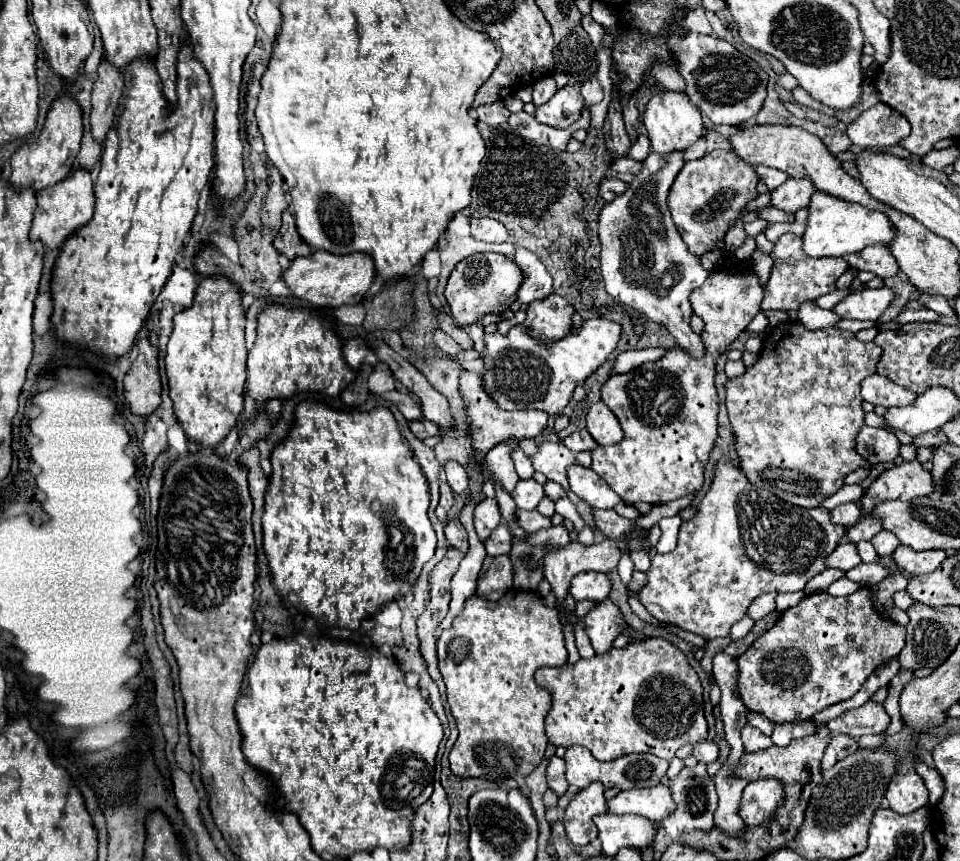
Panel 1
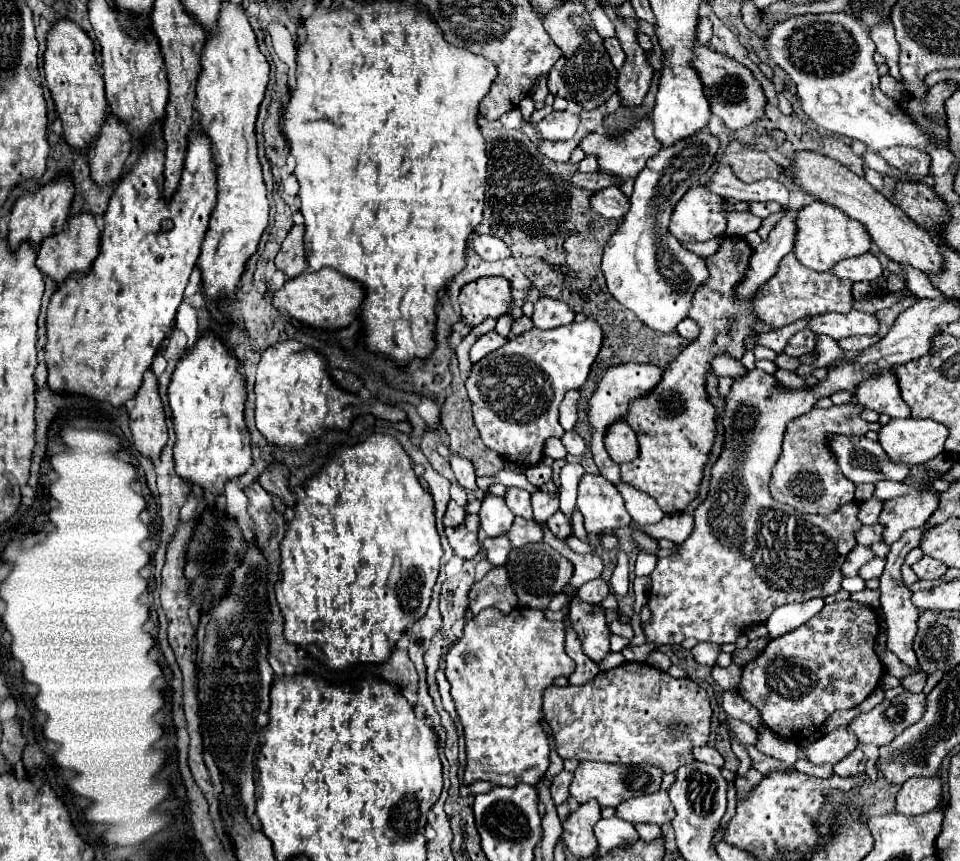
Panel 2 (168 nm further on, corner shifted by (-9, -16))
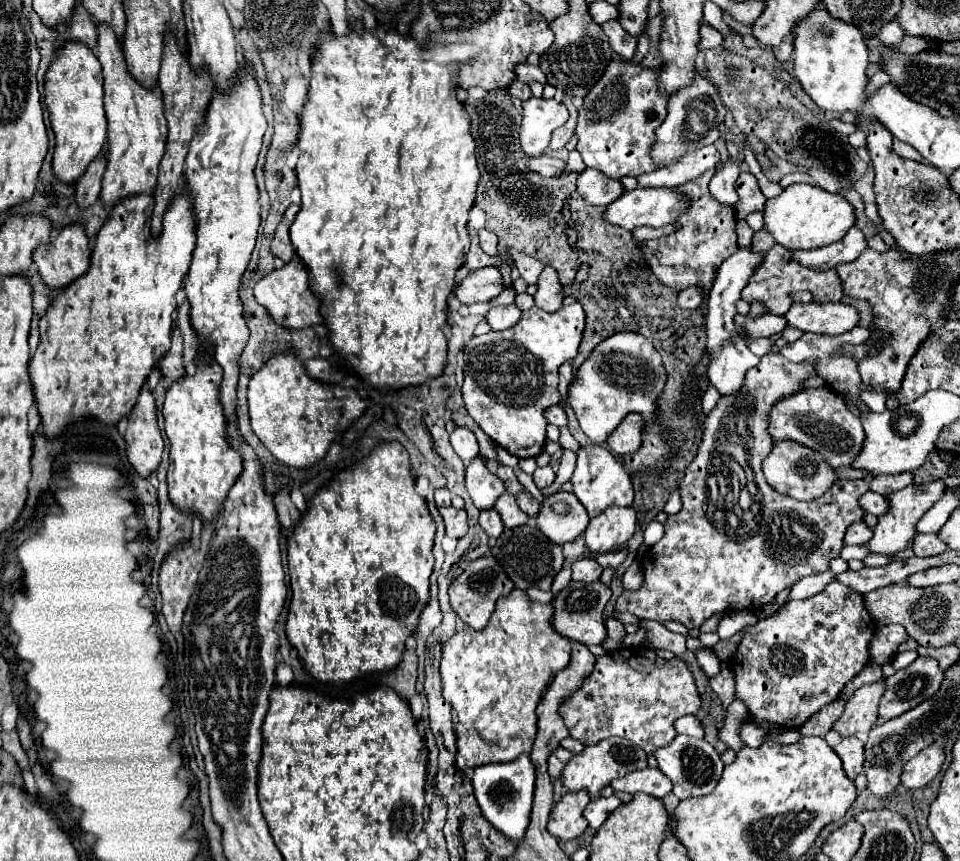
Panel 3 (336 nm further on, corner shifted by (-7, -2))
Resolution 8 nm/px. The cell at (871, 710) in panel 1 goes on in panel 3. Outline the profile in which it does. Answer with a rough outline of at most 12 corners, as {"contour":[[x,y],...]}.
{"contour":[[917,658],[885,680],[879,718],[897,718],[939,690],[943,670]]}

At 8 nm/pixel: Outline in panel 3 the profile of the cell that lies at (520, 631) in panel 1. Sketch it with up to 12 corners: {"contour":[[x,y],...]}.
{"contour":[[513,590],[443,642],[459,770],[513,762],[569,664],[553,606]]}

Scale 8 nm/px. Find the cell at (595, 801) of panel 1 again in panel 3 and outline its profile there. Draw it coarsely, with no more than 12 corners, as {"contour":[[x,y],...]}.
{"contour":[[569,792],[553,808],[547,830],[557,840],[579,838],[589,826],[589,792]]}

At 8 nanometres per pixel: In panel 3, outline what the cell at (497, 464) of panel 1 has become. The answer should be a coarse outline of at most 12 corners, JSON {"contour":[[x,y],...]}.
{"contour":[[529,492],[517,494],[517,504],[525,514],[535,516],[539,502]]}

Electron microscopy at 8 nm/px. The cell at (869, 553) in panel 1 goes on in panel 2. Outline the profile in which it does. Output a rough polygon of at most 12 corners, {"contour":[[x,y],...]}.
{"contour":[[873,558],[859,576],[863,580],[879,578],[885,568],[885,558]]}

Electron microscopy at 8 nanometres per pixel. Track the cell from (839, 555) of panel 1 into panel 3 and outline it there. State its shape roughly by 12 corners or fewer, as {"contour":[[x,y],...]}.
{"contour":[[855,522],[845,544],[867,544],[873,532],[865,522]]}

